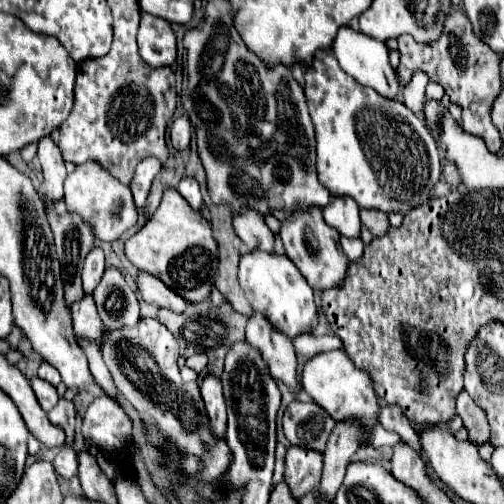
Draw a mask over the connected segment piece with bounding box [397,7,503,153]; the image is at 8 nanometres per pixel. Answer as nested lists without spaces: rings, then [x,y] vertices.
[[[451,7],[449,15],[445,17],[441,37],[429,45],[417,45],[417,41],[413,41],[413,37],[409,35],[401,35],[397,41],[401,51],[401,63],[397,71],[401,73],[401,79],[411,79],[413,71],[423,69],[431,77],[431,81],[439,83],[445,89],[453,103],[463,107],[463,129],[467,133],[481,137],[491,153],[499,153],[503,141],[499,131],[491,123],[491,107],[503,87],[499,79],[501,57],[473,33],[473,27],[469,25],[465,13],[459,7]]]

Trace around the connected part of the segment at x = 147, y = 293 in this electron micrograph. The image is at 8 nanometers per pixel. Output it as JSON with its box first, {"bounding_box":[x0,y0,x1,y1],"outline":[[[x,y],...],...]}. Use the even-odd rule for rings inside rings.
{"bounding_box":[137,273,191,313],"outline":[[[139,273],[137,287],[139,287],[139,291],[141,291],[141,295],[143,295],[143,299],[147,303],[169,309],[173,313],[185,313],[189,309],[189,305],[191,305],[189,301],[185,301],[183,297],[179,297],[177,293],[167,289],[159,279],[153,279],[151,275]]]}

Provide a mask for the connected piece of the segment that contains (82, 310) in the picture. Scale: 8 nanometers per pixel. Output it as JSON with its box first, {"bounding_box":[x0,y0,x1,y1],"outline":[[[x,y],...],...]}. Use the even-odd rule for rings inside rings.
{"bounding_box":[71,297,103,341],"outline":[[[81,297],[81,301],[75,301],[73,307],[71,307],[71,313],[73,313],[73,329],[75,329],[75,335],[81,335],[81,337],[89,337],[93,341],[101,341],[103,337],[103,323],[97,315],[97,309],[95,309],[95,301],[93,297]]]}

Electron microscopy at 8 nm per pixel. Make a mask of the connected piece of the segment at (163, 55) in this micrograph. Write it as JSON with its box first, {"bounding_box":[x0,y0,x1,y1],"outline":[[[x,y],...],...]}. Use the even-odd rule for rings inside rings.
{"bounding_box":[137,11,177,67],"outline":[[[141,11],[141,27],[137,33],[139,53],[151,67],[171,65],[177,57],[177,39],[167,21]]]}

